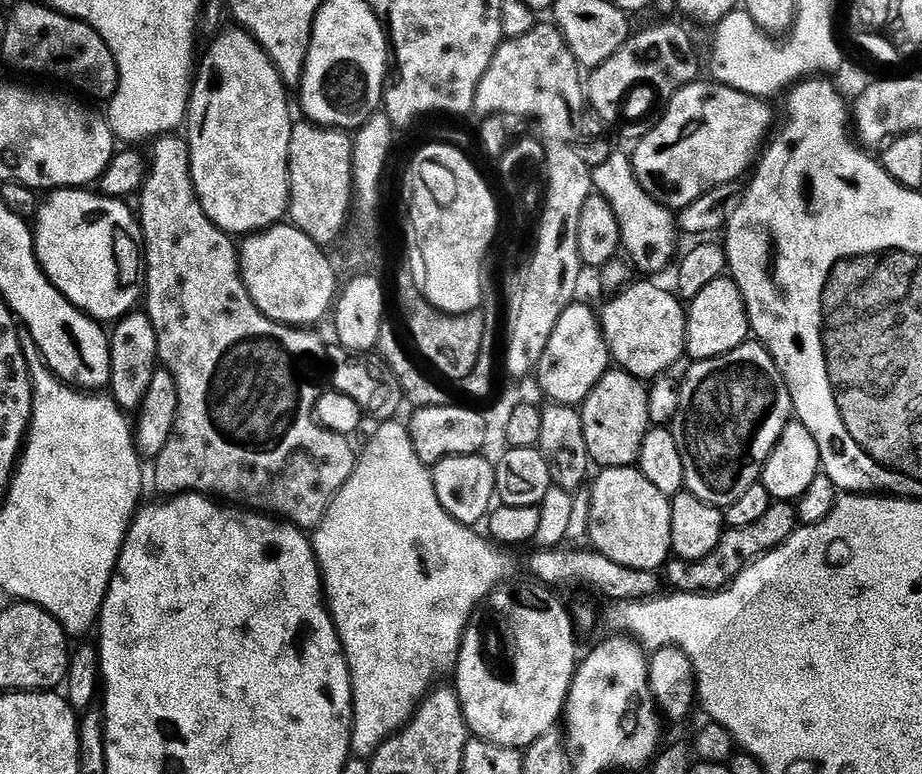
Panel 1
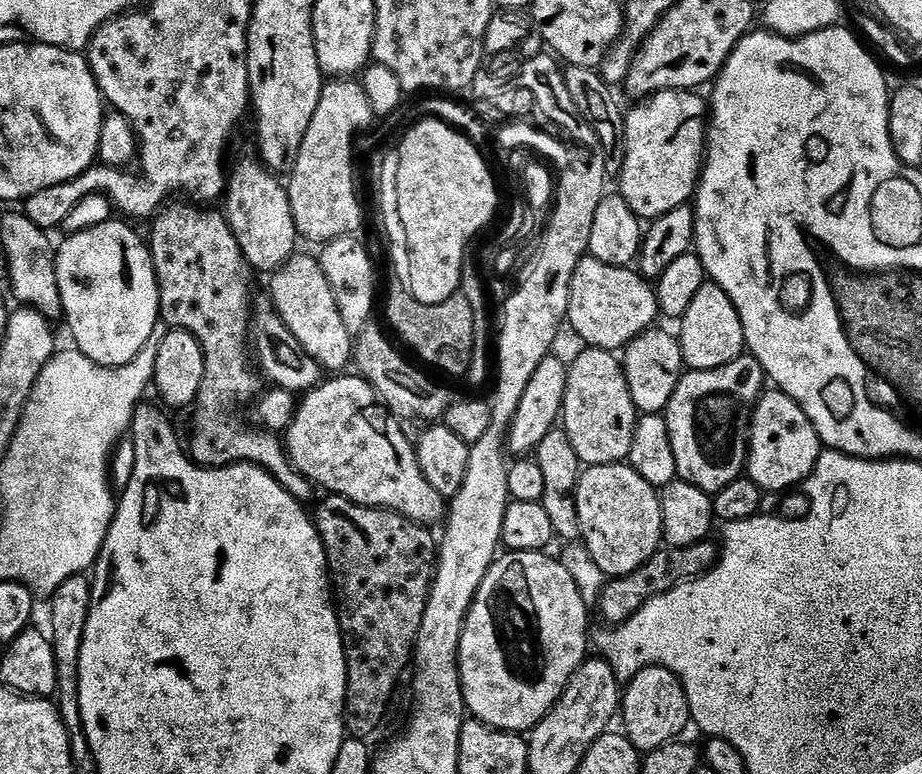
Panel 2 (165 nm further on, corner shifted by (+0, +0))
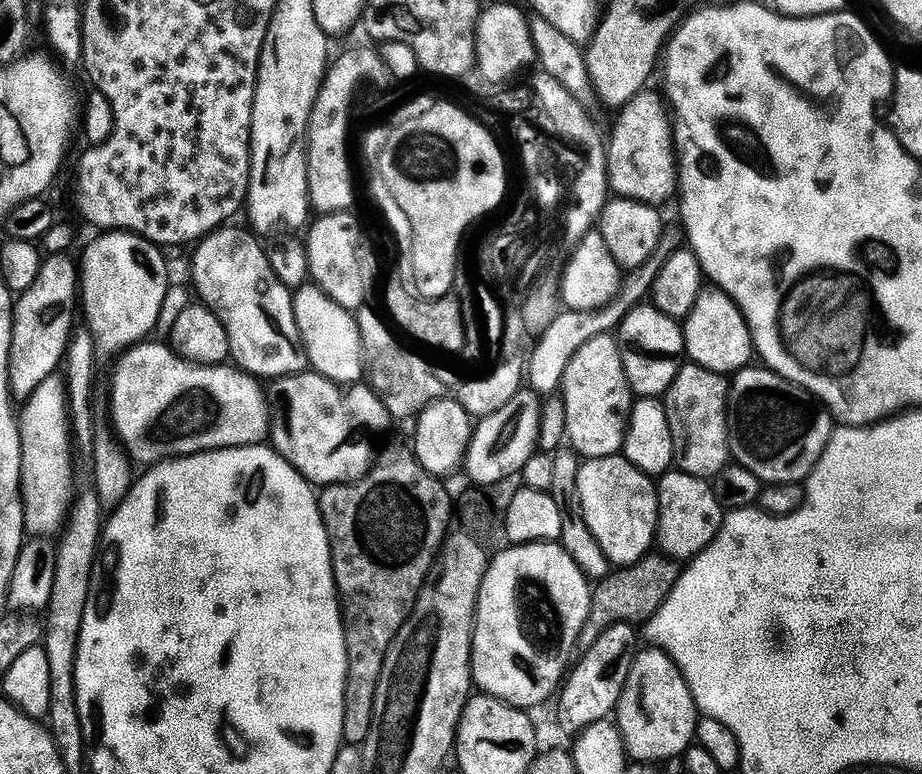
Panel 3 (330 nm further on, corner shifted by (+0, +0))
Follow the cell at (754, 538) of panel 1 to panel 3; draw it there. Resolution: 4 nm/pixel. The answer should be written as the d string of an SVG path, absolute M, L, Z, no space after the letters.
M649 554L637 564L625 564L609 571L603 580L592 588L590 614L586 614L586 622L582 626L582 634L578 634L575 651L583 654L610 630L615 624L630 624L633 626L647 625L652 619L654 610L661 608L666 602L672 588L676 585L677 569L671 559L660 554Z

